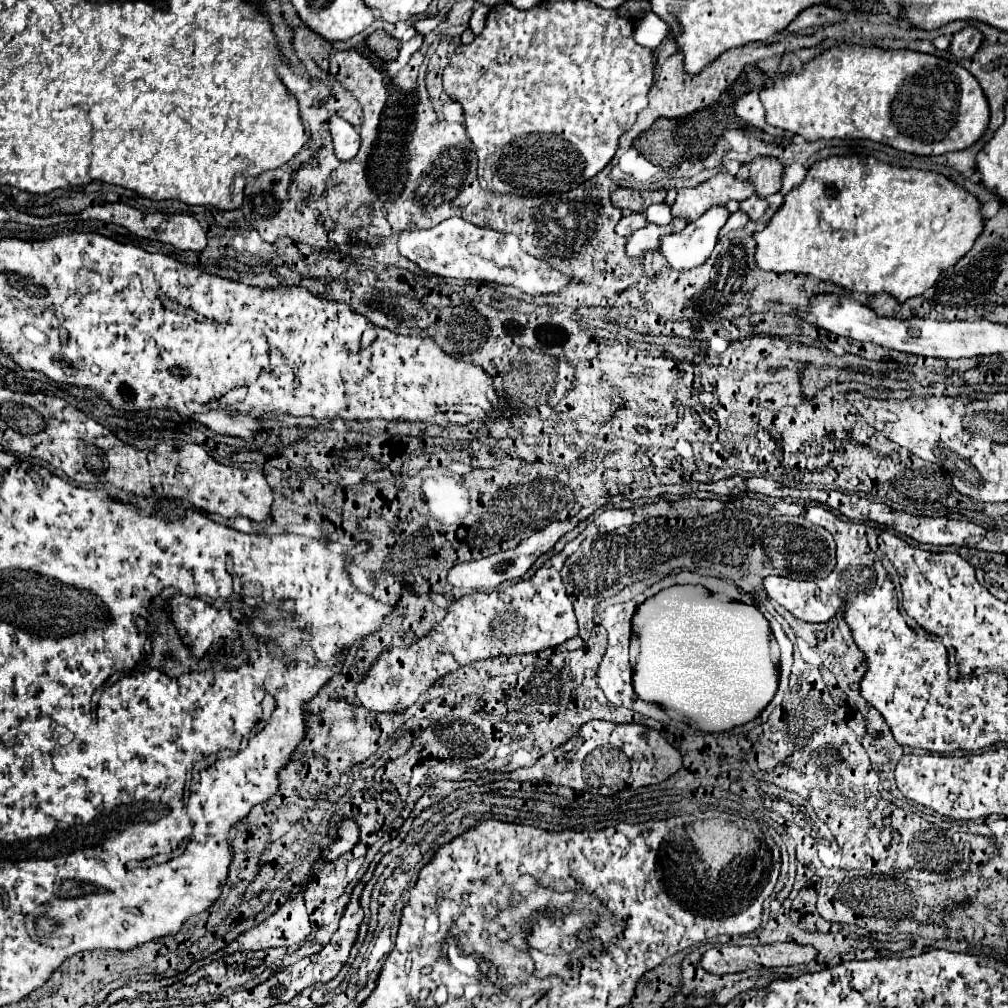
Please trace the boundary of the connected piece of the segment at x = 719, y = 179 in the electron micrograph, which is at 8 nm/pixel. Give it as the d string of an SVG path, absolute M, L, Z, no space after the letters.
M717 173L709 181L699 183L697 187L685 187L679 189L679 195L675 203L671 205L673 217L689 217L697 219L703 211L707 211L713 205L723 205L729 199L743 201L755 193L755 185L751 179L737 179L729 173Z

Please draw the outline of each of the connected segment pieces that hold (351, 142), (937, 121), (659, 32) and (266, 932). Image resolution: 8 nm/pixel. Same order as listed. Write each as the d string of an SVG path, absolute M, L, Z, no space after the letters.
M331 117L329 129L331 129L337 159L341 159L341 161L353 159L359 151L359 133L355 131L355 127L341 117Z
M847 43L843 47L825 49L821 55L807 61L799 73L795 73L795 71L785 73L783 77L777 77L771 87L761 89L761 101L763 101L765 117L767 117L769 125L797 133L797 135L803 135L809 141L833 139L833 137L839 137L839 139L845 139L845 137L847 139L871 139L871 141L879 141L879 143L885 143L889 147L895 147L899 151L907 151L907 153L915 153L915 155L943 155L949 151L961 151L961 149L969 147L971 143L975 143L983 135L983 131L987 129L987 123L989 123L987 99L985 99L979 83L971 77L969 71L965 71L959 63L953 63L949 59L929 55L929 53L921 53L921 51L911 51L911 49L881 49L881 47L865 47L865 45L853 45L851 47Z
M647 13L635 23L635 41L639 45L655 49L667 37L671 37L671 27L667 27L667 23L663 23L655 13Z
M305 883L299 885L299 891L287 903L283 903L271 917L267 917L255 929L241 933L235 941L231 941L219 953L215 953L215 959L219 959L221 955L235 953L239 949L241 951L257 951L257 949L269 949L269 947L289 947L289 945L297 945L301 941L305 941L311 933L311 925L309 925L309 915L305 911L305 903L303 903L303 893L305 893Z

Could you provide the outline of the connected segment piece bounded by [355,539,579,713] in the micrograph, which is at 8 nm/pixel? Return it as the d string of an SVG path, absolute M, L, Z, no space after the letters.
M579 539L571 541L561 553L547 559L527 581L519 581L501 591L473 593L453 601L447 609L447 617L417 643L409 647L389 647L383 651L383 655L379 655L379 659L369 667L365 679L355 687L363 707L371 711L399 713L413 705L433 681L471 661L497 655L535 653L573 639L579 633L577 621L559 571L577 545Z

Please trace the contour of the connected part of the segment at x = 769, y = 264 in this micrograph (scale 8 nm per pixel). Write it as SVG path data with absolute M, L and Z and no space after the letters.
M833 155L813 163L805 181L785 195L783 207L773 215L769 225L755 235L755 261L765 271L815 275L821 281L833 281L849 291L869 295L887 291L903 303L933 287L935 279L973 247L975 239L983 233L983 223L981 201L941 173L913 167L897 169L875 157Z

